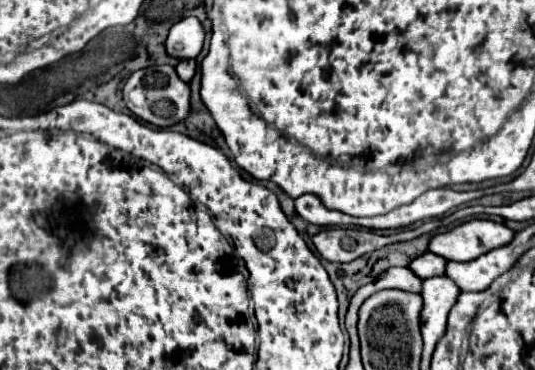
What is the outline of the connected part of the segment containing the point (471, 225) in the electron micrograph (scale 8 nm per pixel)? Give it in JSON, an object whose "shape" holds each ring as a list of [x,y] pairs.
{"shape":[[[469,220],[449,232],[433,236],[433,240],[429,242],[429,250],[447,260],[469,262],[485,252],[509,244],[513,238],[515,232],[501,222]]]}

